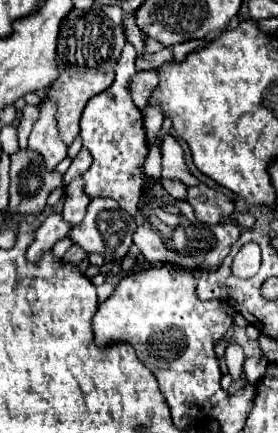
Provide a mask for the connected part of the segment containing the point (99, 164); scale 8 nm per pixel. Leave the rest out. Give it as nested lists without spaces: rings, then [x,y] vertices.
[[[125,44],[121,58],[117,62],[115,82],[105,92],[93,96],[93,100],[89,100],[81,116],[83,148],[87,148],[93,156],[93,166],[83,174],[85,192],[89,192],[91,198],[107,196],[117,200],[117,204],[125,208],[125,212],[129,212],[131,216],[135,216],[137,204],[143,192],[141,164],[149,152],[141,110],[137,110],[137,106],[129,96],[129,80],[137,72],[135,58],[137,58],[137,52],[133,52],[133,48]]]

